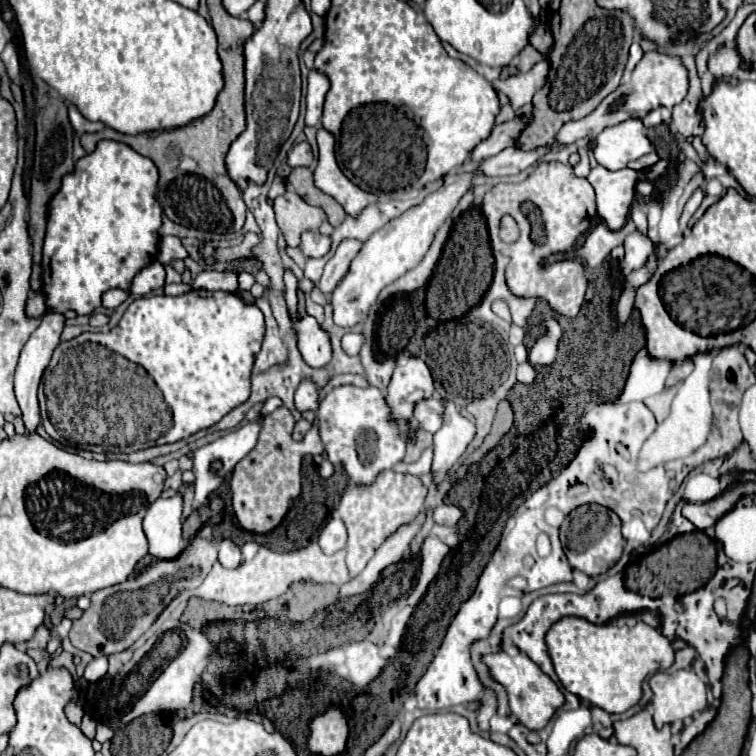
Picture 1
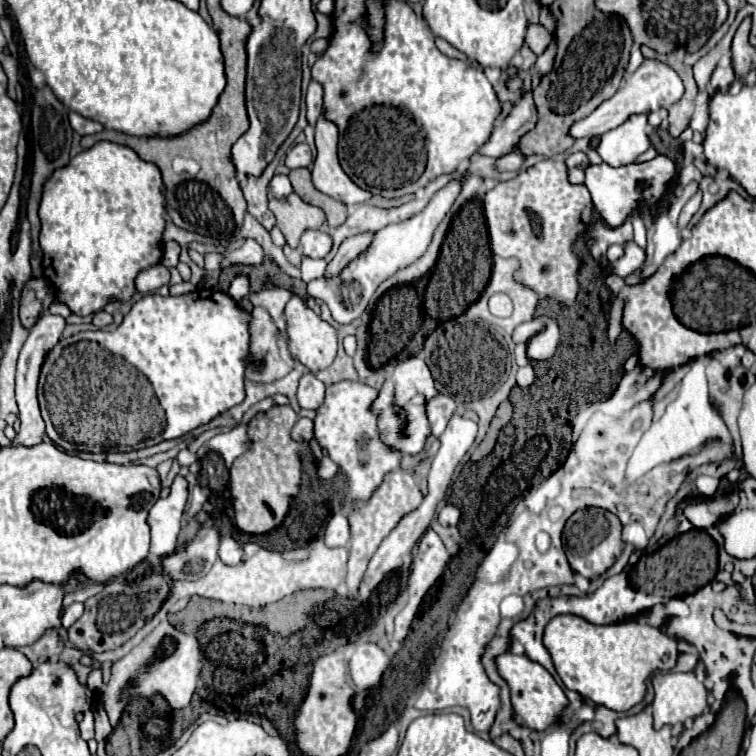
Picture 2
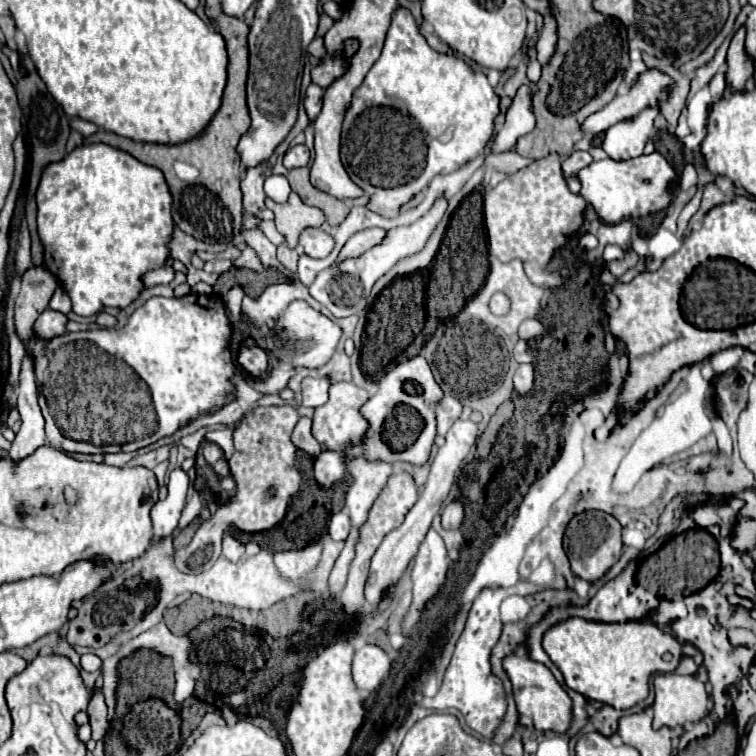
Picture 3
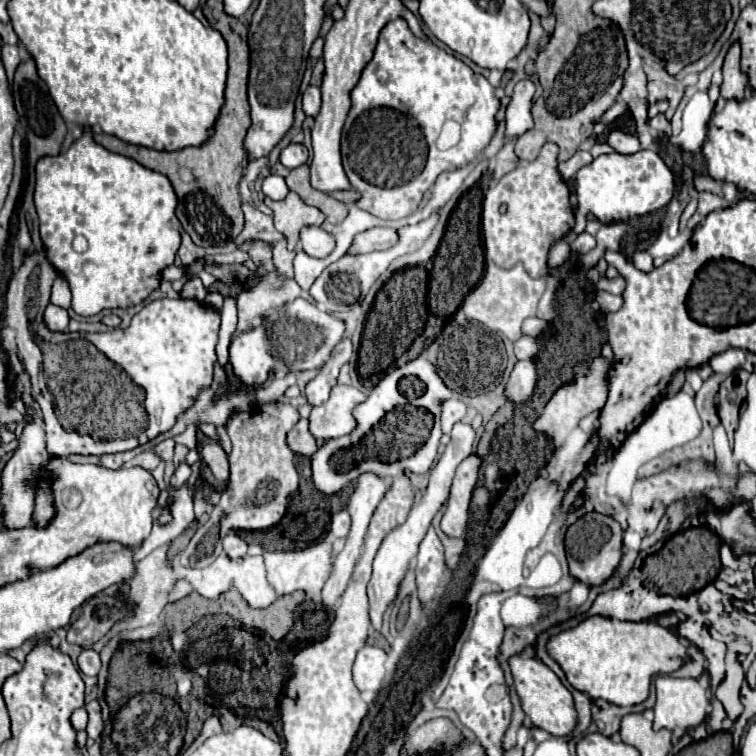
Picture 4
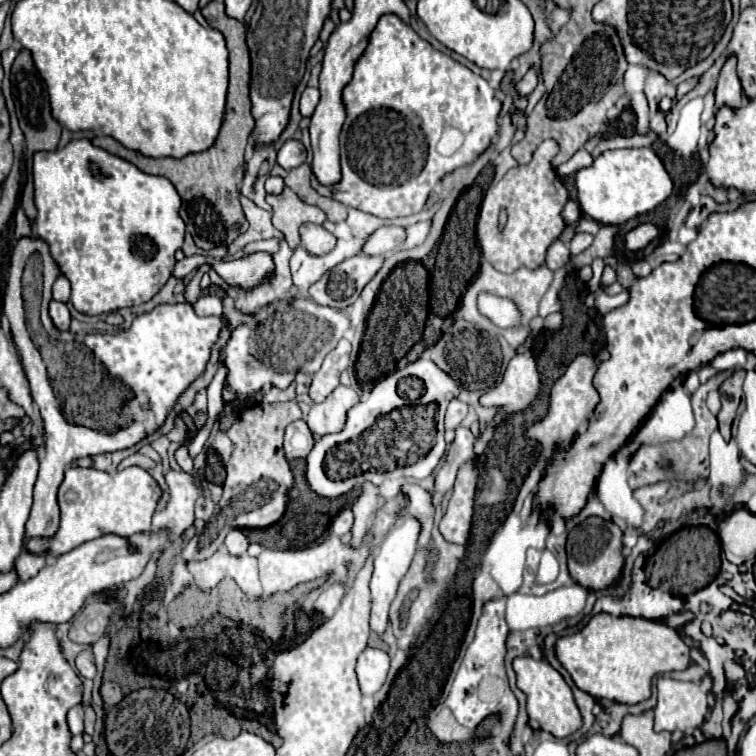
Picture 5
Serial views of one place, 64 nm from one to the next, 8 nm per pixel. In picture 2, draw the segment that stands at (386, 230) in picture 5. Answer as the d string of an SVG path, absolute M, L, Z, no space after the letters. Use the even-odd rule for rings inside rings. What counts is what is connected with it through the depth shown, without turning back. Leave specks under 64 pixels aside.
M360 234L360 236L352 236L348 240L344 240L336 252L336 256L332 258L332 262L326 266L326 278L338 276L342 272L342 268L356 258L360 252L364 252L368 248L368 244L372 242L372 234Z

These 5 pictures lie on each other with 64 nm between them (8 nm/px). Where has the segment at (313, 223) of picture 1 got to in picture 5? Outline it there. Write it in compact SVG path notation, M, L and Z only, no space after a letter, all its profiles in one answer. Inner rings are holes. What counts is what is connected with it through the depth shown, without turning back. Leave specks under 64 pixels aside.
M284 188L280 196L266 196L266 202L272 206L272 222L286 236L288 246L294 250L300 244L298 228L306 222L322 224L326 214L310 204L304 204L290 188Z

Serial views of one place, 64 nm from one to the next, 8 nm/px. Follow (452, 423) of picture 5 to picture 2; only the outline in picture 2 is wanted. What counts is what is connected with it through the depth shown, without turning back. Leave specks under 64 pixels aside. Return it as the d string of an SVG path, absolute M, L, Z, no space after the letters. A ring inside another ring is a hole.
M436 394L432 400L428 400L426 416L430 420L430 428L432 428L434 436L440 436L444 432L454 410L456 410L456 402L450 396Z

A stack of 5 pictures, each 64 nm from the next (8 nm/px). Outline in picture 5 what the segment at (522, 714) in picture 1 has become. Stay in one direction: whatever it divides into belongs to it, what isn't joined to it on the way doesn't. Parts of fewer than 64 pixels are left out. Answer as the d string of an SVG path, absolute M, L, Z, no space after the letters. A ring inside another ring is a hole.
M530 655L514 658L512 668L518 678L518 688L526 694L526 712L528 712L528 724L534 730L550 732L556 738L566 738L574 734L582 726L580 710L576 708L574 696L570 686L564 682L560 672L556 672L546 660L534 660Z

